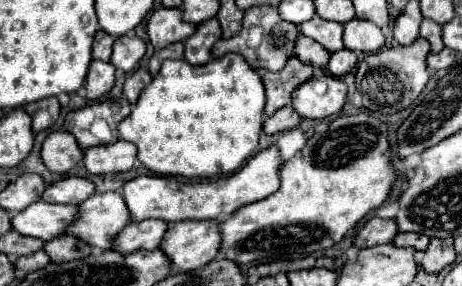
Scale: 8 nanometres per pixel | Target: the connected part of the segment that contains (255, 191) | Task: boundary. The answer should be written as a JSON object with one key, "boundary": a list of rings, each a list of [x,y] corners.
{"boundary":[[[269,147],[265,151],[259,151],[253,159],[249,159],[247,165],[243,165],[231,177],[227,175],[197,183],[179,183],[161,175],[139,175],[123,185],[123,199],[127,203],[131,221],[161,219],[167,223],[177,223],[185,219],[225,219],[235,209],[275,193],[279,189],[279,167],[279,151],[277,147]]]}

